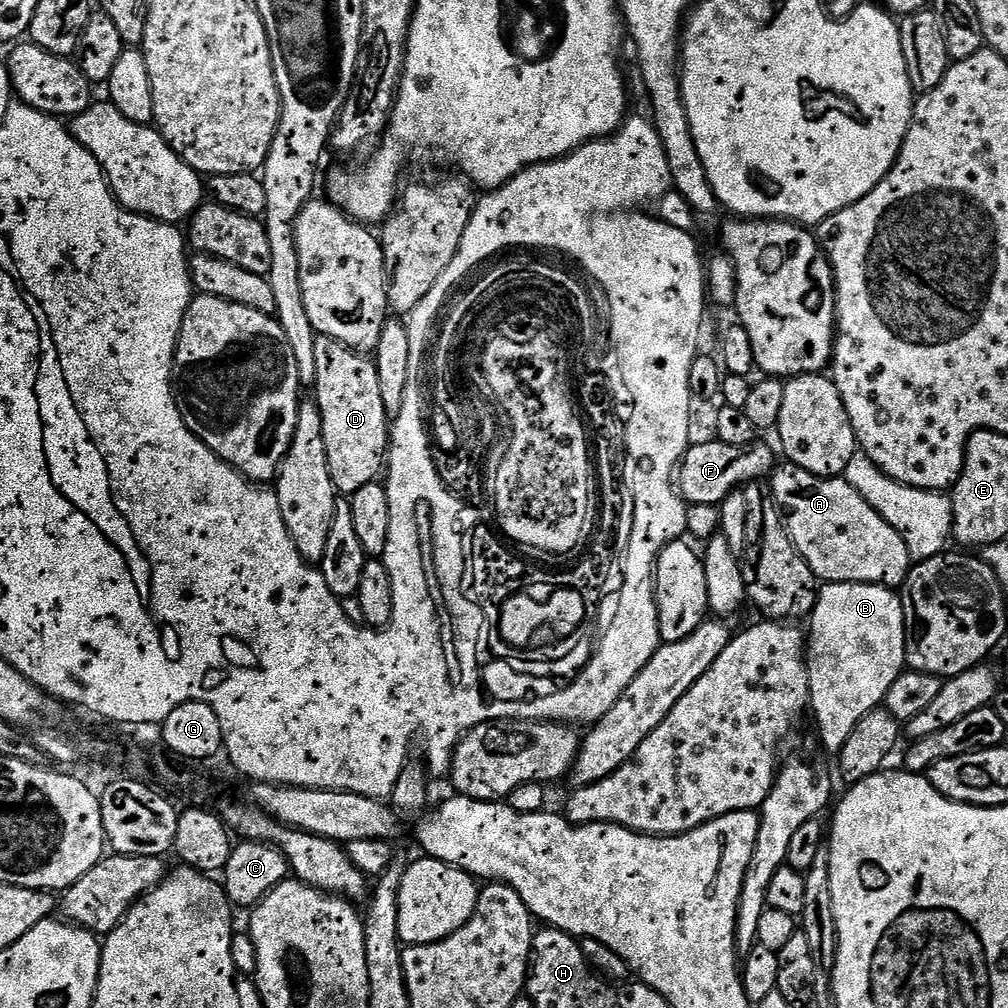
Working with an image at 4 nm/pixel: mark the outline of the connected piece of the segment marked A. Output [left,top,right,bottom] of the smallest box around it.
[771,463,914,589]

